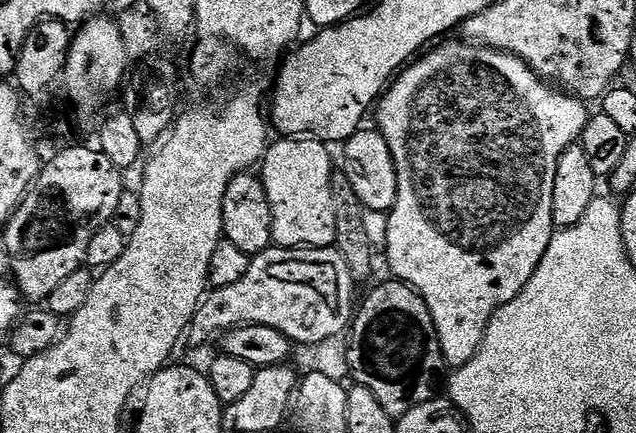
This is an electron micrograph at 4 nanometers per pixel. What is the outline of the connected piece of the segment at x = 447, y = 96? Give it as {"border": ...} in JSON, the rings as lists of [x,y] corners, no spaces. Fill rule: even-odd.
{"border":[[[463,39],[451,40],[444,40],[428,48],[392,80],[377,102],[377,128],[385,143],[389,143],[389,151],[393,151],[393,161],[397,167],[397,203],[387,214],[388,241],[385,256],[387,265],[391,268],[390,276],[411,286],[425,299],[429,315],[433,315],[433,323],[437,327],[437,339],[441,343],[444,362],[448,366],[458,367],[469,363],[469,359],[477,355],[491,316],[502,305],[517,299],[525,283],[529,283],[533,275],[538,273],[541,259],[546,257],[551,238],[557,232],[553,223],[553,183],[557,179],[557,159],[561,159],[563,152],[582,138],[589,110],[579,98],[552,87],[542,77],[538,77],[521,58],[500,49],[490,49],[488,45],[468,43]]]}

